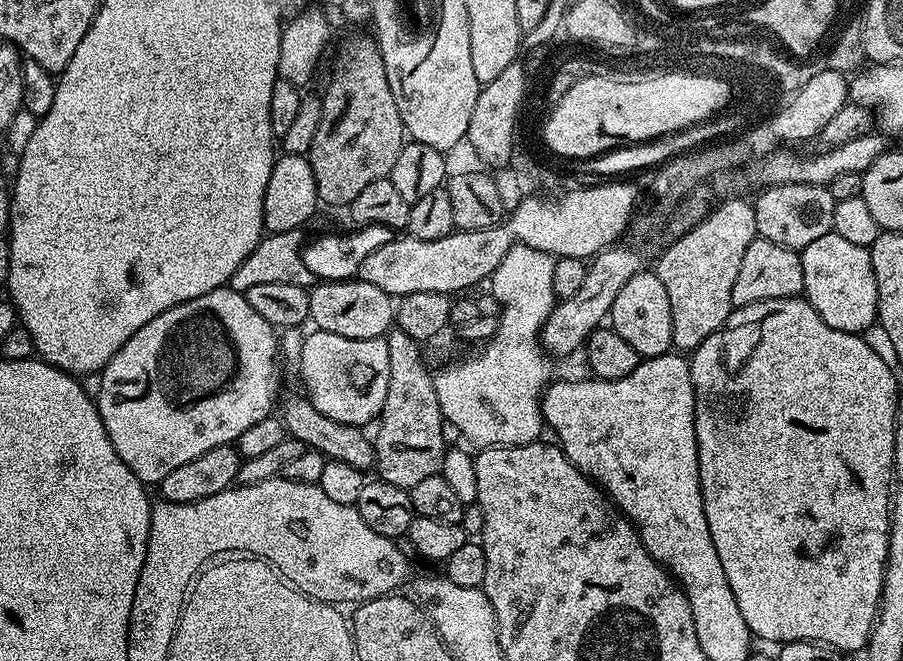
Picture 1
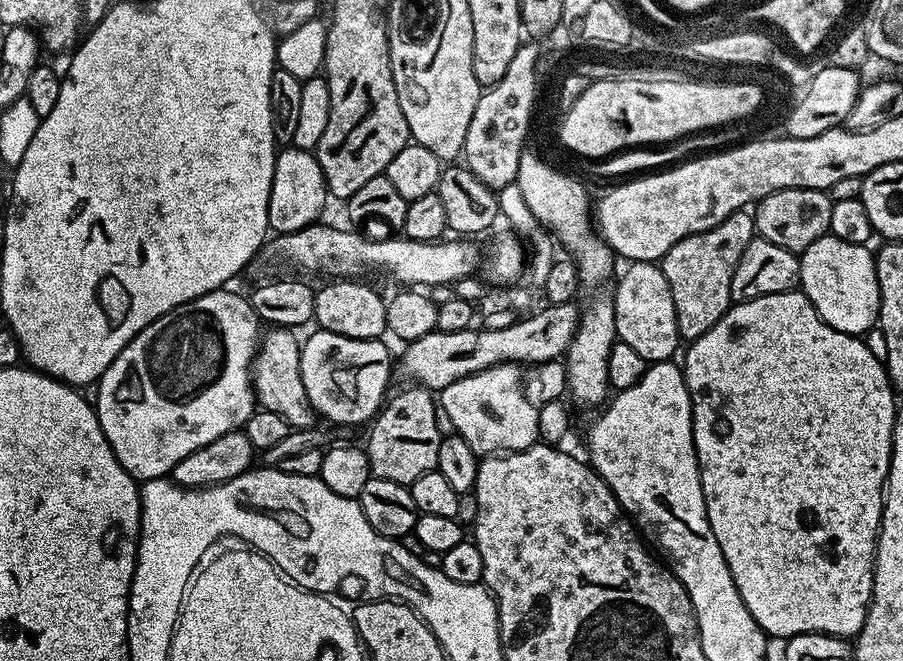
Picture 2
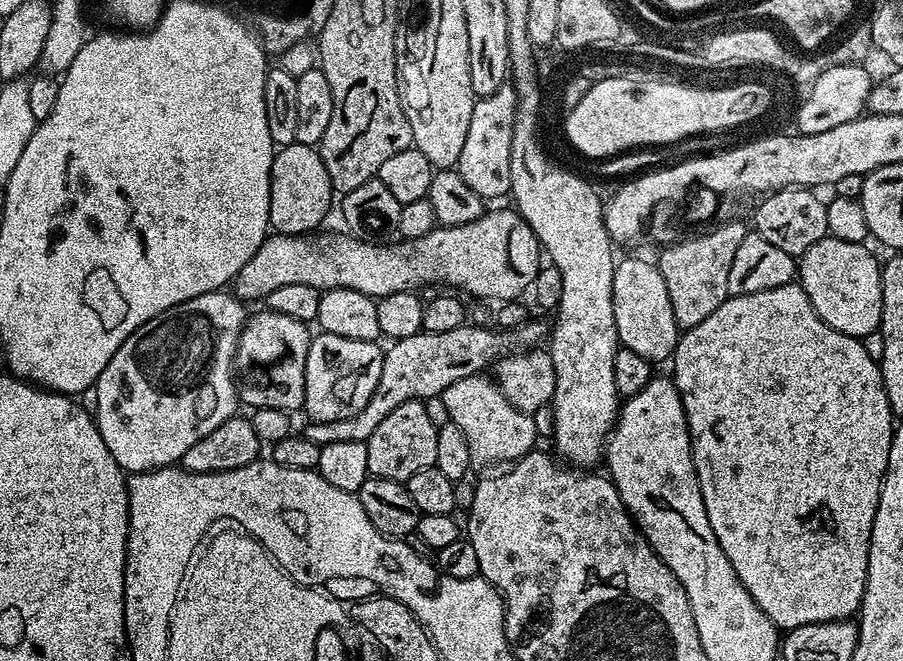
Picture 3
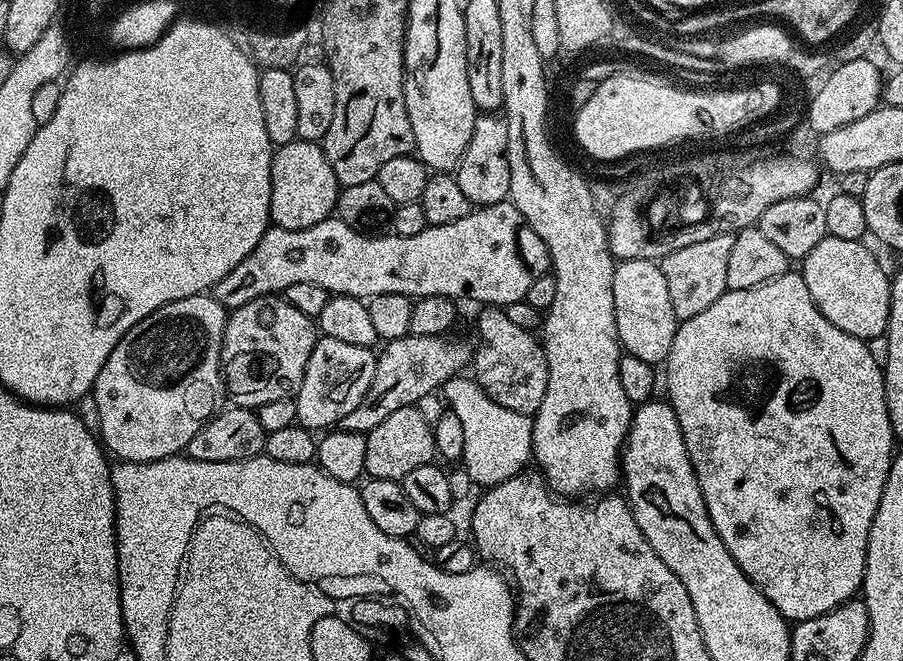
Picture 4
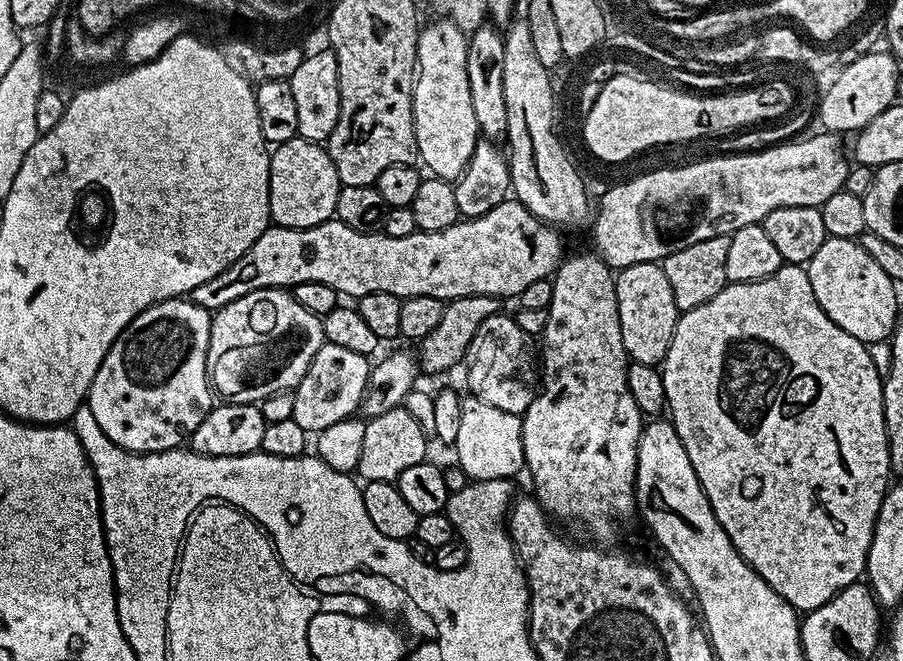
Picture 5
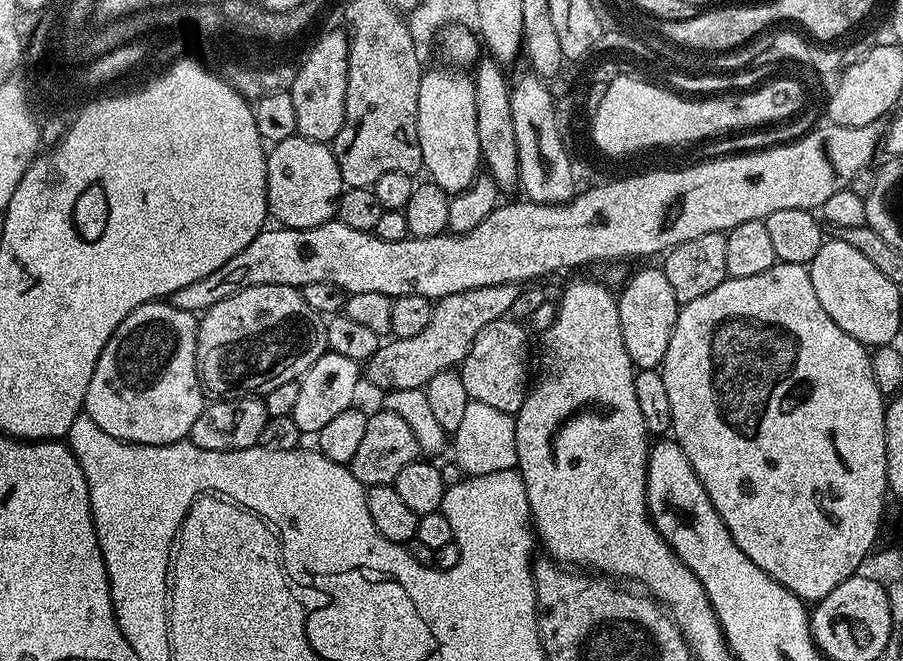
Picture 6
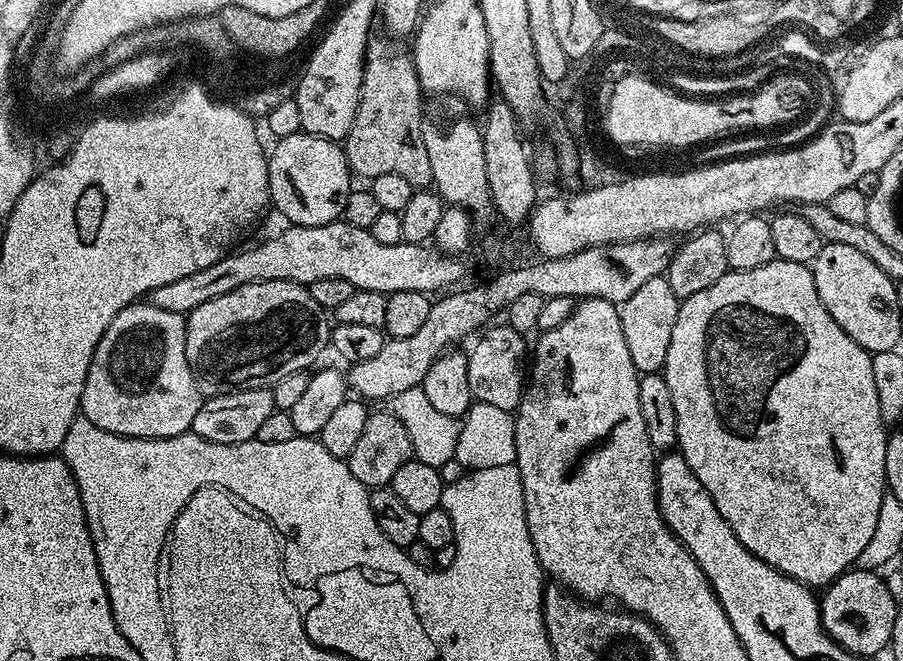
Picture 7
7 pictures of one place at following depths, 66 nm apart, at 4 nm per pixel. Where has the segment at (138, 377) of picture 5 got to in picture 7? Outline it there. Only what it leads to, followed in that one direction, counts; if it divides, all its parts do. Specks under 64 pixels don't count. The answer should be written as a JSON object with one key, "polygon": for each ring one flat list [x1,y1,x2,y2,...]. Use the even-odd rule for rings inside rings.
{"polygon":[[137,302,131,304,129,308,121,310,114,318,114,322,110,322,110,326,106,326,106,334,102,334,102,338,94,350,94,358,90,362,90,370,86,374,86,382,84,383,82,398,80,399,80,412,84,417,90,422,94,422,94,426,98,426,110,434,129,436,130,438,170,438,191,429,194,422,194,414,198,414,201,403,202,393,200,386,197,384,196,376,190,370,190,362,186,358,185,317,178,312,158,310,158,306,154,306,150,302]]}

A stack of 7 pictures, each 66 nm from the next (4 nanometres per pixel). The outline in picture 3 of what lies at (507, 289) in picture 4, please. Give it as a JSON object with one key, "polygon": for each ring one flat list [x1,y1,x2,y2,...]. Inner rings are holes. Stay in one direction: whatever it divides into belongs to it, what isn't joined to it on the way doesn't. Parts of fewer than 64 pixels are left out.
{"polygon":[[511,207,508,208,496,208,493,212,492,209,485,211,484,215,477,220,471,220,462,226,449,228,438,226,430,234,411,241,410,246,404,242,363,244,352,236,339,236,336,232,330,233,329,236,272,234,258,246,250,262,246,262,246,266,238,270,234,281,234,292,244,302,263,301,274,290,278,290,278,286,301,284,317,290,349,288,367,296,379,298,395,292,420,290,423,284,449,284,452,287,449,289,459,290,461,293,469,292,470,295,481,296,484,300,512,302,520,298,523,292,527,293,535,282,542,267,542,261,540,261,542,249,531,226,520,217,519,212]]}

